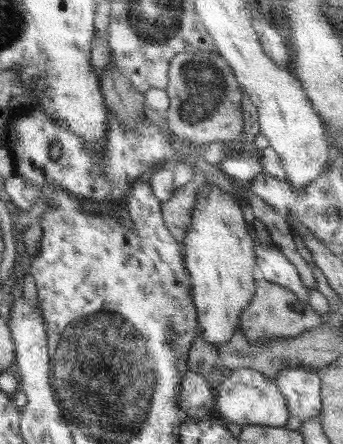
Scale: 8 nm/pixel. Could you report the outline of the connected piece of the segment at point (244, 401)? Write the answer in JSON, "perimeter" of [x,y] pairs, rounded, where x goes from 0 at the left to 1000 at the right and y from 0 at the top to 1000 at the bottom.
{"perimeter":[[[694,829],[662,838],[644,878],[633,883],[630,910],[650,941],[659,941],[668,953],[691,950],[703,962],[732,955],[831,962],[845,939],[837,903],[808,874],[802,854],[787,854],[761,836],[735,829]]]}

